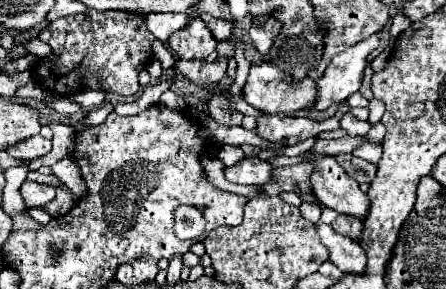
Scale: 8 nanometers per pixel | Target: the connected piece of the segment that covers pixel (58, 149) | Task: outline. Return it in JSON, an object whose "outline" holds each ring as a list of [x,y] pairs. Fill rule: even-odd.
{"outline":[[[50,119],[48,127],[52,129],[52,151],[46,157],[38,157],[30,161],[30,171],[36,171],[42,165],[54,165],[56,161],[60,161],[64,155],[70,155],[70,151],[74,151],[74,129],[70,125],[64,125],[58,119]]]}

